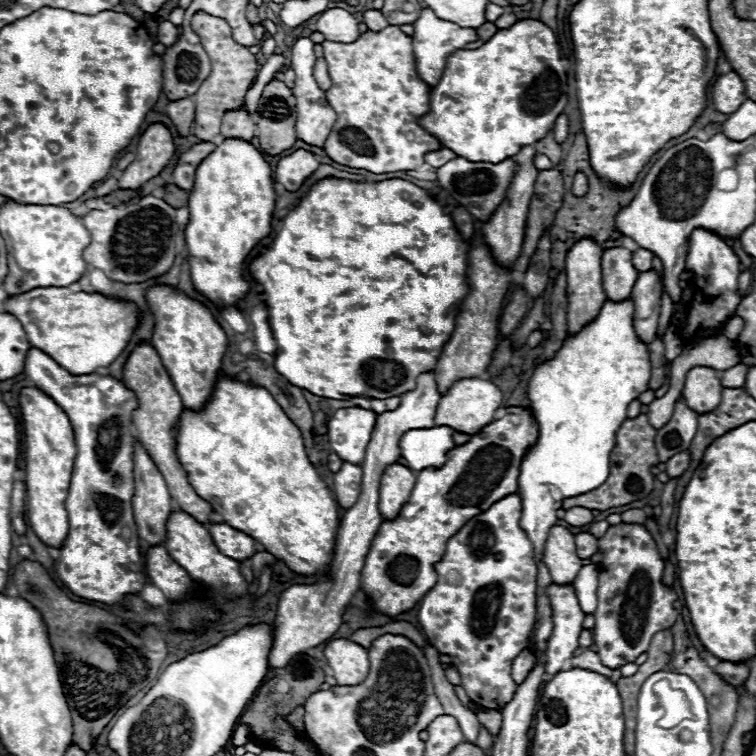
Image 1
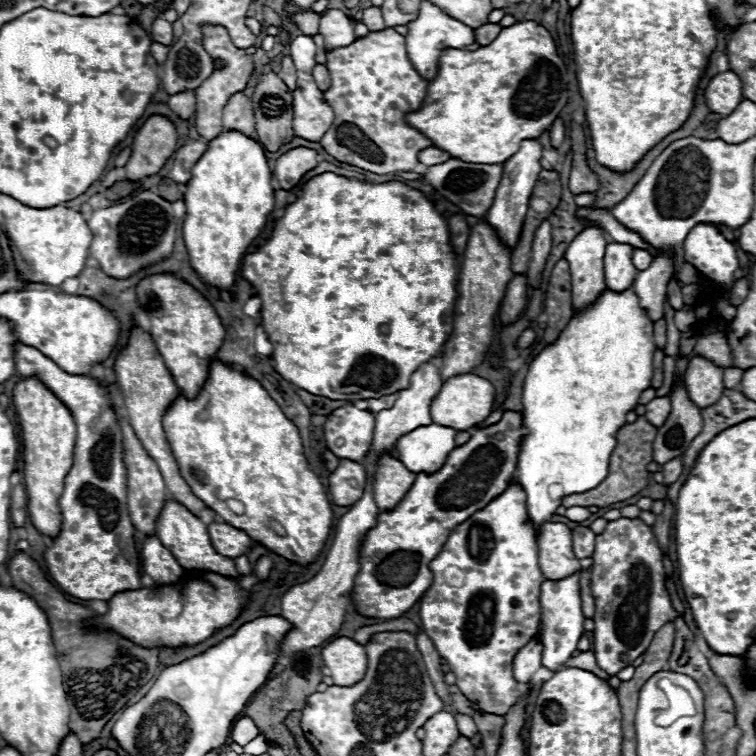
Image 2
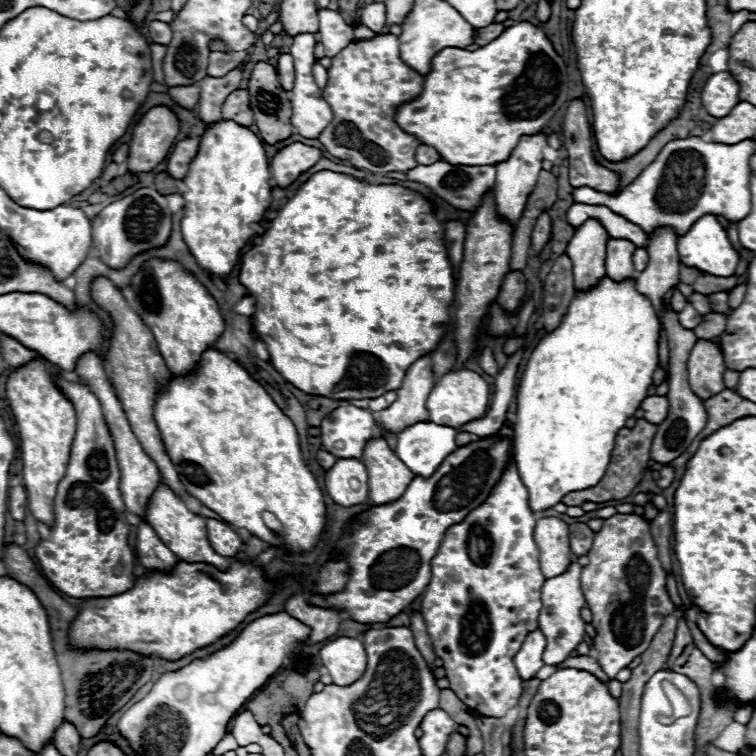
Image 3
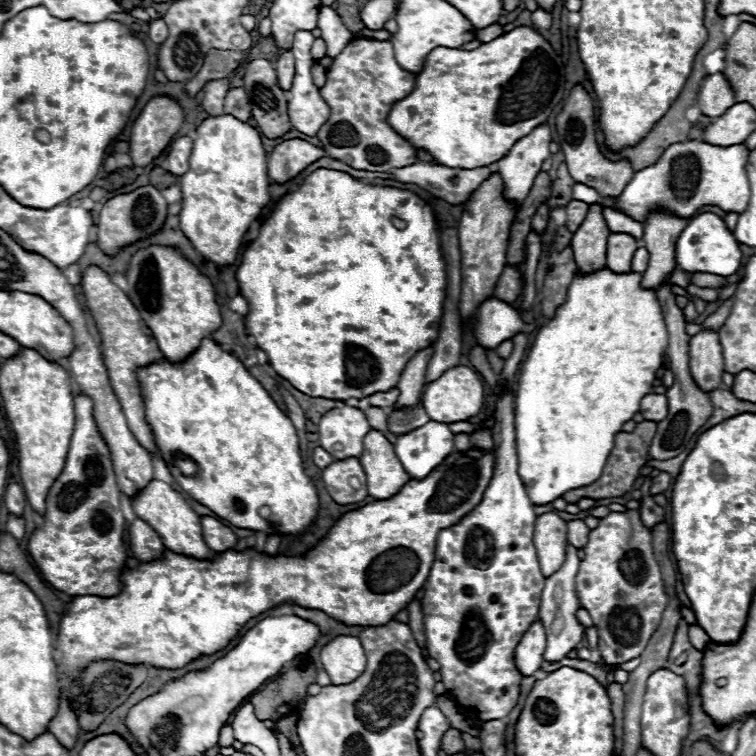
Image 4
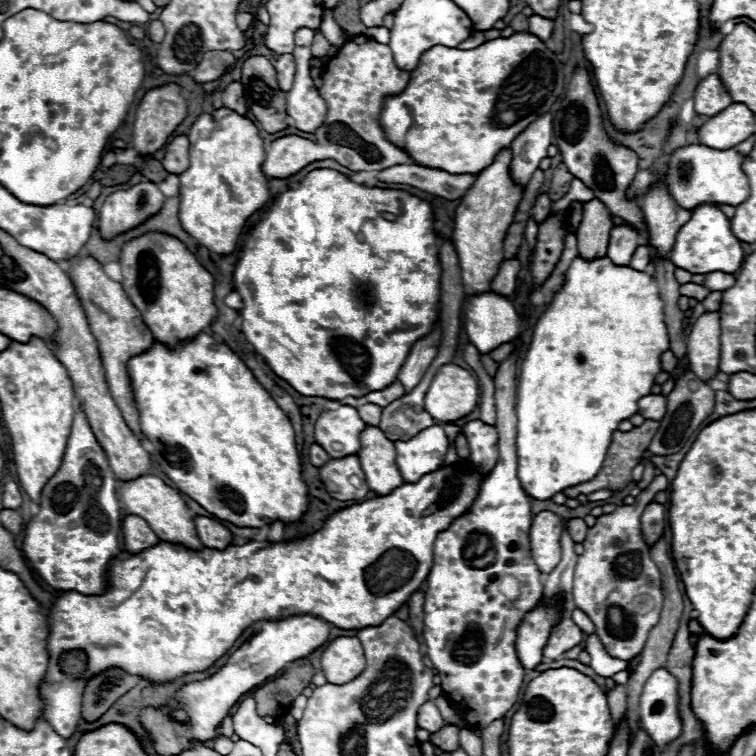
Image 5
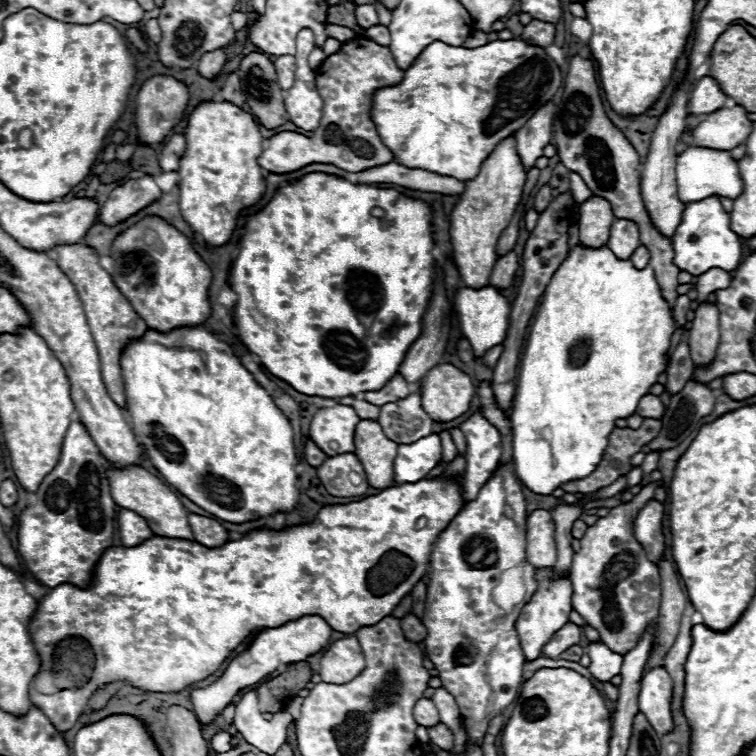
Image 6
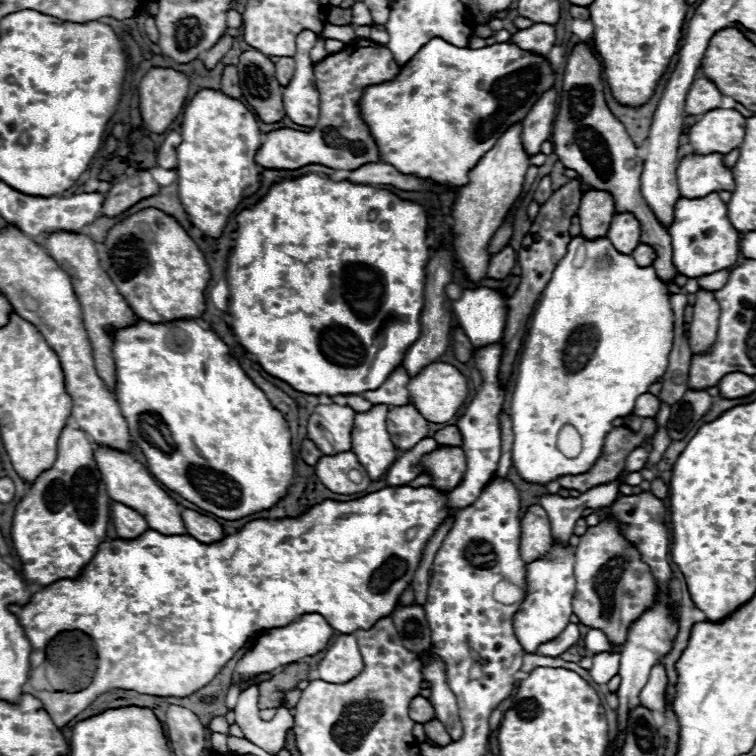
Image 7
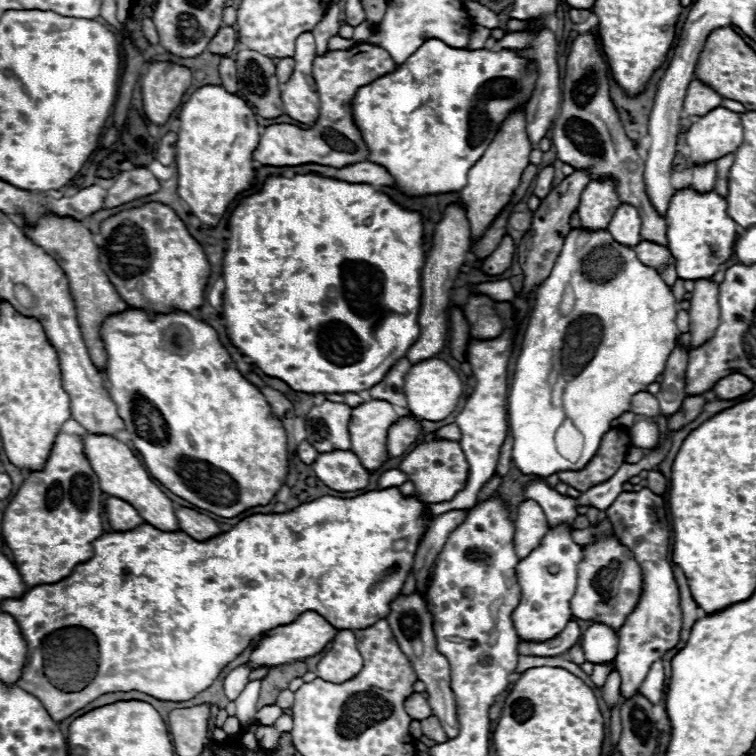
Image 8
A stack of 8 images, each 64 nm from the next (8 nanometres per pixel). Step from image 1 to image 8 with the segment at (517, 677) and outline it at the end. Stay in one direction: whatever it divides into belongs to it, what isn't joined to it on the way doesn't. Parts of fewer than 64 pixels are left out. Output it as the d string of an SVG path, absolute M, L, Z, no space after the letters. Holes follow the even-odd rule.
M550 528L544 536L540 548L536 548L528 558L520 560L516 566L518 584L522 590L522 600L512 612L512 622L518 638L524 642L544 642L560 634L572 618L570 598L576 592L578 562L582 560L582 546L570 538L570 530Z

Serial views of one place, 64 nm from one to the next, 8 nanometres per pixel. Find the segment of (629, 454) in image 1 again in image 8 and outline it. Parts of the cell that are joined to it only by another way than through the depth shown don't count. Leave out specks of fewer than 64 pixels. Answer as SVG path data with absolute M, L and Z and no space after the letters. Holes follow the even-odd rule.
M612 428L604 434L604 440L592 458L592 464L580 472L558 472L560 482L586 492L588 488L610 480L616 470L624 464L626 452L632 448L632 438L624 428Z

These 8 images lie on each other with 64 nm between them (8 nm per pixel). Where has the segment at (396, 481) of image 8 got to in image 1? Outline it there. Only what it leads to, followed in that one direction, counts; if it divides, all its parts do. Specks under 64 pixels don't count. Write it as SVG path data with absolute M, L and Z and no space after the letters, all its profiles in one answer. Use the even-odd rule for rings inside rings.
M448 426L408 430L400 440L400 452L408 468L420 472L424 468L442 466L446 454L456 446L452 434L454 430Z

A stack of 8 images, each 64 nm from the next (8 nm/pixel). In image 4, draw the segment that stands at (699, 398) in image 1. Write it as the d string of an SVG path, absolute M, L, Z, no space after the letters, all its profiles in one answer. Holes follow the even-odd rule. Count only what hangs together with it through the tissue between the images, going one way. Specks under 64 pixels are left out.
M700 332L690 340L690 374L702 392L712 392L722 382L724 360L718 332Z

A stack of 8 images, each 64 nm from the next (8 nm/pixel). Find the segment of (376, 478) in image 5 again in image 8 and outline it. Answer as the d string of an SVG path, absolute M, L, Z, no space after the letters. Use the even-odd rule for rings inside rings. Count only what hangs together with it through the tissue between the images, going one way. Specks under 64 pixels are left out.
M368 400L352 408L352 424L348 426L352 438L352 452L360 458L364 468L374 474L388 460L386 436L390 424L398 418L394 406L384 400Z

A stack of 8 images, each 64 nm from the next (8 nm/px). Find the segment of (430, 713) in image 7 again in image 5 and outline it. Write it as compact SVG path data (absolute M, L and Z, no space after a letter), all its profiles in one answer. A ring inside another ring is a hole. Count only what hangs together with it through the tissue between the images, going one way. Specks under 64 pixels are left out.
M432 702L424 704L424 708L420 708L420 712L418 712L418 728L424 728L426 732L430 732L430 736L436 734L446 724L448 722L442 718L440 710Z

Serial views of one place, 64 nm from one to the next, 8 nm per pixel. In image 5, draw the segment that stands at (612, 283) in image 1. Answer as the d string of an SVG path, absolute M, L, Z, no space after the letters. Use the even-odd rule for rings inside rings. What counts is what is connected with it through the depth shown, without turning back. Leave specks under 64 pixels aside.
M614 226L610 232L610 244L608 244L608 258L616 266L628 266L632 260L634 250L642 244L642 238L636 230L626 226Z

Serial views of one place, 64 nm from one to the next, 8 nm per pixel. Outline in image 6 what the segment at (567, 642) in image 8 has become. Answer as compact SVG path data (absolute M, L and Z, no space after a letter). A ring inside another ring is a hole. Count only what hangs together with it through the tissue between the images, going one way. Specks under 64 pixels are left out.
M566 622L552 638L550 642L542 648L542 654L546 658L558 658L564 650L568 650L570 646L578 644L582 638L582 630L572 622Z

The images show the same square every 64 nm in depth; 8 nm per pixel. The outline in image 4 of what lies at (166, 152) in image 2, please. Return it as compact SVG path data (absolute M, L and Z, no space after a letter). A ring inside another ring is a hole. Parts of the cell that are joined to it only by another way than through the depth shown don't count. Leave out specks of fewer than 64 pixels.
M164 96L152 98L136 118L136 124L132 124L130 156L134 166L150 166L168 148L182 120L184 114L178 102Z

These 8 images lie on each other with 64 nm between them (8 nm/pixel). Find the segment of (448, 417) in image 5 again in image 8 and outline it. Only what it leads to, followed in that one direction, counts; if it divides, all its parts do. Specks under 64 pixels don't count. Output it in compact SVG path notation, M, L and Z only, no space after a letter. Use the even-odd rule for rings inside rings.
M430 358L430 360L424 360L410 368L410 372L406 374L406 380L404 380L404 392L408 396L408 410L414 416L418 416L422 420L430 420L430 422L440 422L454 412L456 404L462 398L464 388L462 388L460 376L456 374L456 370L452 366L448 366L446 362L442 362L438 358Z

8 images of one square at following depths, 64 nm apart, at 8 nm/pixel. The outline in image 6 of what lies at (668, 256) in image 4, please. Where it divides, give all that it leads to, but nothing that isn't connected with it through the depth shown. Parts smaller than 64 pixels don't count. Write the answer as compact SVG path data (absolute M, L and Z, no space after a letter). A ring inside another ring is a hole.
M680 90L674 94L672 98L672 104L668 108L668 112L660 118L660 124L654 132L654 138L652 138L652 148L650 148L650 154L646 158L646 164L644 164L644 174L642 174L642 182L640 182L640 190L642 190L642 200L644 200L644 206L648 210L648 216L652 220L652 224L656 226L656 230L666 236L666 238L672 238L674 236L674 230L680 226L682 222L682 214L684 214L684 204L678 200L676 196L676 178L674 178L674 164L676 164L676 142L680 138L680 134L684 132L686 128L686 122L684 122L684 112L686 112L686 90Z

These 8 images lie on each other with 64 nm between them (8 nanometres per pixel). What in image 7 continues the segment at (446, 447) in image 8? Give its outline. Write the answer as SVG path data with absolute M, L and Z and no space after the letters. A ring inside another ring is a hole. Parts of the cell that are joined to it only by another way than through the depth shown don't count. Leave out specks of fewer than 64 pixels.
M440 446L430 456L424 456L422 464L426 466L426 474L434 476L432 484L436 488L446 488L446 490L454 490L466 472L466 456L462 448L456 446L452 448Z

